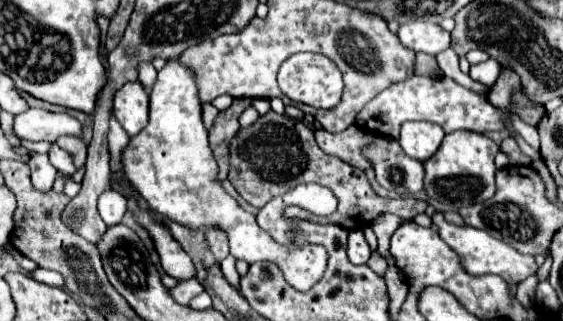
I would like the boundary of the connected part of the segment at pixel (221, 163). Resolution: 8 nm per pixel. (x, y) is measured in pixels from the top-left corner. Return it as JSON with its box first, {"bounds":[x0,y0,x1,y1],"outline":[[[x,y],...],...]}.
{"bounds":[210,100,252,180],"outline":[[[234,100],[230,108],[222,110],[218,118],[214,120],[214,126],[210,128],[210,148],[214,152],[214,158],[218,160],[218,180],[226,180],[229,172],[228,140],[236,136],[240,130],[238,116],[252,104],[252,100]]]}

